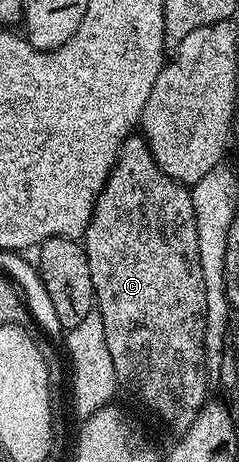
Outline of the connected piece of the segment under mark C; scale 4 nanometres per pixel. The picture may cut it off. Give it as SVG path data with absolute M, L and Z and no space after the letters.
M142 135L128 136L115 159L113 170L101 190L85 233L95 240L86 249L89 278L93 278L95 303L103 329L109 358L113 358L115 382L132 392L163 424L181 434L208 403L207 349L205 326L205 278L197 246L197 218L191 188L178 184L157 166Z

